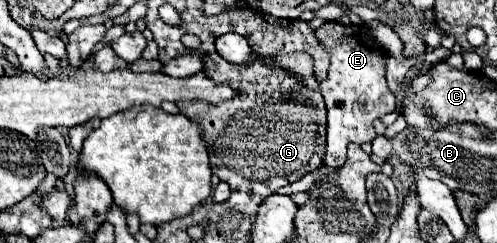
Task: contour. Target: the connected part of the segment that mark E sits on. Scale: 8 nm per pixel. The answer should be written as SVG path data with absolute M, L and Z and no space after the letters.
M326 22L316 30L316 38L330 52L332 62L328 80L320 84L320 92L328 108L328 138L324 164L340 168L346 162L346 146L350 142L364 144L372 142L376 132L372 122L396 110L396 98L386 84L384 50L374 42L366 24L344 26L340 22Z

